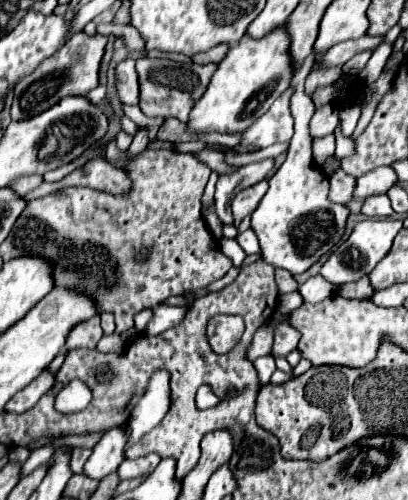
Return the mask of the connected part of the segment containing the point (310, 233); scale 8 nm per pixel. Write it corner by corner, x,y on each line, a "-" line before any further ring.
314,51
306,57
306,63
292,77
292,97
290,111
294,117
294,137
288,147
288,157
282,167
270,179
270,187
262,197
262,203
252,213
252,229
262,247
262,259
274,267
286,269
292,275
308,271
324,253
340,243
346,231
348,209
344,205
332,203
328,199
328,179
312,161
312,139
308,135
308,123
314,113
312,99
304,93
304,79
314,65

